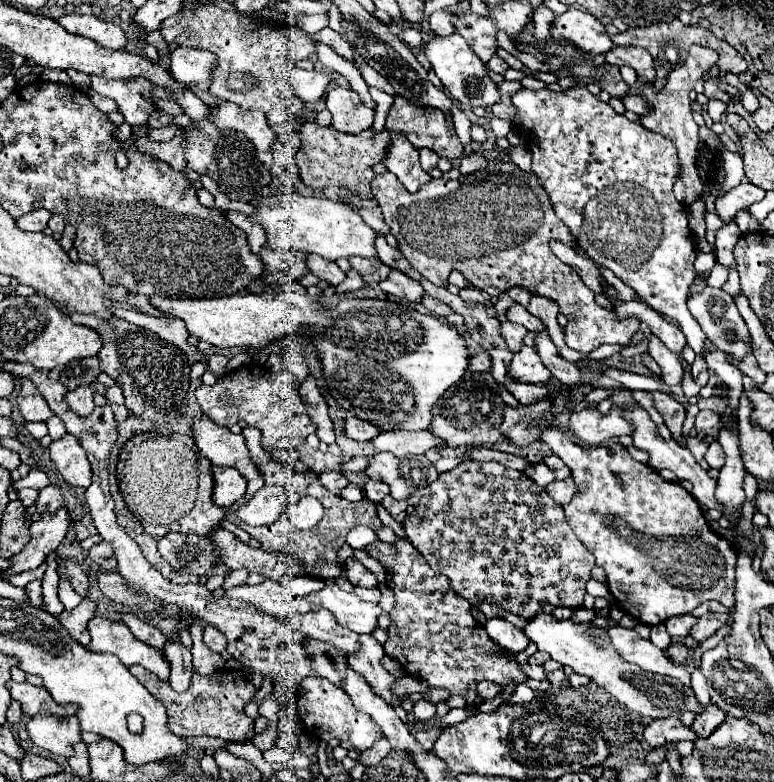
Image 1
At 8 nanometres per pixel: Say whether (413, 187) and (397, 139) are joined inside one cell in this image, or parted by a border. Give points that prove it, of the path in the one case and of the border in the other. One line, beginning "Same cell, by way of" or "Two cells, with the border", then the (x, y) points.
Same cell, by way of (409, 183)

